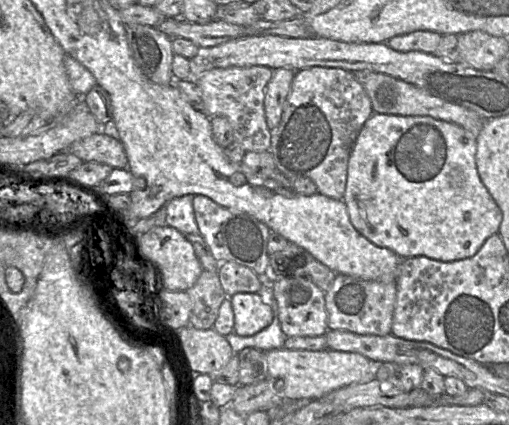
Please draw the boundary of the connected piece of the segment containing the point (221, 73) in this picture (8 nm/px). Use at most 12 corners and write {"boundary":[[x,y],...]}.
{"boundary":[[266,66],[194,78],[202,110],[245,152],[270,149]]}

